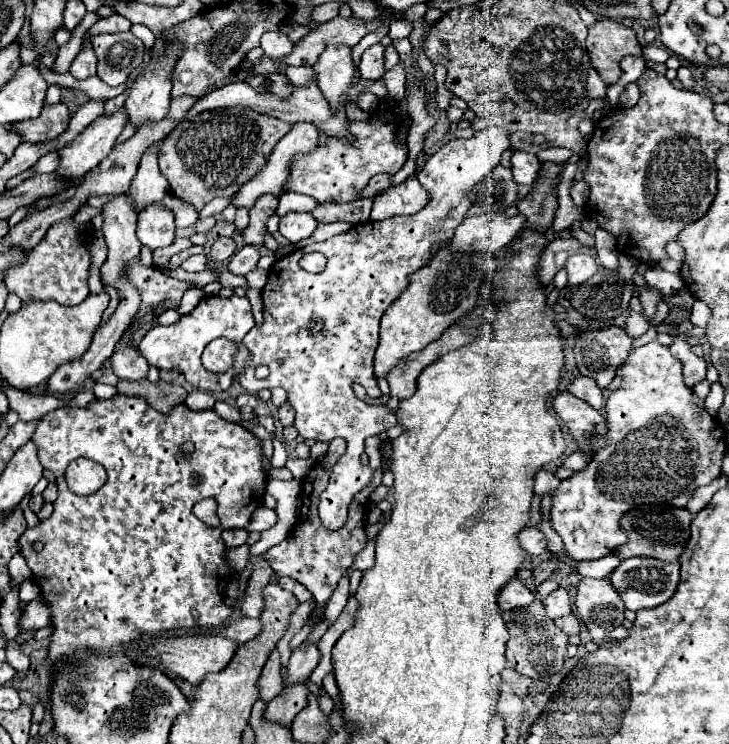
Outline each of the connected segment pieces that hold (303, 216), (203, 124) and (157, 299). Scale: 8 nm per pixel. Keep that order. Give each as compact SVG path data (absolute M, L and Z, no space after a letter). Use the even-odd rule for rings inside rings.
M289 212L281 218L281 224L279 224L281 236L285 236L293 244L309 238L315 232L315 228L317 228L317 222L309 212Z
M235 106L233 110L205 110L205 114L197 114L197 118L189 118L189 122L175 126L161 142L159 170L177 198L201 210L213 198L233 196L249 182L249 178L267 164L273 146L289 130L289 122L281 122L245 106Z
M139 256L133 258L133 262L125 264L125 276L129 278L129 282L137 288L137 292L141 296L141 306L139 306L137 314L133 316L131 330L137 326L137 320L149 312L161 314L169 308L179 308L183 292L193 288L193 284L175 280L159 268L143 266ZM159 304L165 304L165 306L161 310L157 310Z

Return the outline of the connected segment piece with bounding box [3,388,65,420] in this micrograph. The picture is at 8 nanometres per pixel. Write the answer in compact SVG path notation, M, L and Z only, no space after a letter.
M5 388L3 392L9 398L11 410L15 410L21 420L39 420L47 412L51 412L59 406L65 406L63 402L59 402L59 398L55 398L51 394L39 394L39 396L23 394L21 390L15 390L15 388Z

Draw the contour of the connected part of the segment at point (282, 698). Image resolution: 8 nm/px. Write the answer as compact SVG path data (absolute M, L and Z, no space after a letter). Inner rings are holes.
M293 684L289 688L281 690L281 694L277 694L277 698L273 698L267 704L263 716L275 724L283 724L289 728L295 714L305 708L307 694L309 694L309 690L305 688L305 684Z

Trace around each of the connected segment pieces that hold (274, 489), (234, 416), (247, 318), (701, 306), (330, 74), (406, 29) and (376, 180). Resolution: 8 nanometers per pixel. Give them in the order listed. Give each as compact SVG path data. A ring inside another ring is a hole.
M269 480L267 492L275 498L275 512L277 512L277 524L269 528L267 532L261 532L261 538L249 546L251 556L261 556L267 548L281 542L289 528L297 522L297 506L299 506L299 494L301 494L301 480Z
M219 400L217 404L221 404L221 406L219 406L221 410L219 410L217 414L219 414L223 420L227 420L227 422L235 422L235 424L239 424L239 422L243 420L241 414L239 414L239 410L237 410L235 406L231 406L231 404L227 404L227 402L221 402L221 400Z
M235 294L229 296L229 298L205 296L199 302L199 306L189 316L183 316L177 324L155 326L153 330L149 330L147 336L143 338L143 342L139 344L139 352L147 358L147 362L151 366L165 368L165 370L177 370L197 390L207 390L207 392L215 394L215 392L227 390L231 386L233 378L243 372L243 368L247 364L249 350L241 344L241 340L253 326L255 326L255 318L253 318L251 304L249 304L247 298L241 298L241 296L235 296ZM215 338L227 338L227 340L233 340L233 344L239 346L239 352L233 360L231 370L223 372L223 374L213 374L213 372L205 370L205 366L201 364L201 354L203 354L205 346Z
M695 300L695 304L693 304L693 312L691 312L691 318L689 318L689 322L691 322L691 324L695 324L695 326L701 326L701 328L705 328L705 326L707 326L707 320L709 320L709 316L711 316L711 310L709 310L709 306L707 306L705 302L701 302L701 300Z
M327 46L317 62L313 64L313 70L317 74L317 86L321 88L323 96L329 100L331 108L337 112L347 102L355 102L357 96L365 90L373 92L377 98L387 94L387 88L381 80L363 80L355 82L355 66L351 60L351 48L349 46Z
M397 19L390 23L388 36L392 40L406 38L412 30L412 24L409 20Z
M377 174L369 180L369 186L365 186L365 190L361 192L359 198L373 198L375 194L379 194L379 190L389 188L391 186L391 176L389 174Z

